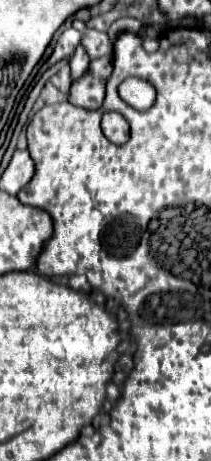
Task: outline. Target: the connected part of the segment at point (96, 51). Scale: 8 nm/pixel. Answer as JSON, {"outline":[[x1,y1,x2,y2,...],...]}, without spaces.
{"outline":[[73,20,73,28,81,30,85,34,83,38,83,48,87,50,89,58,95,60,95,58,101,58,101,56,109,56,111,52,111,40,107,34,103,32,97,32,97,30,89,30,81,20]]}

